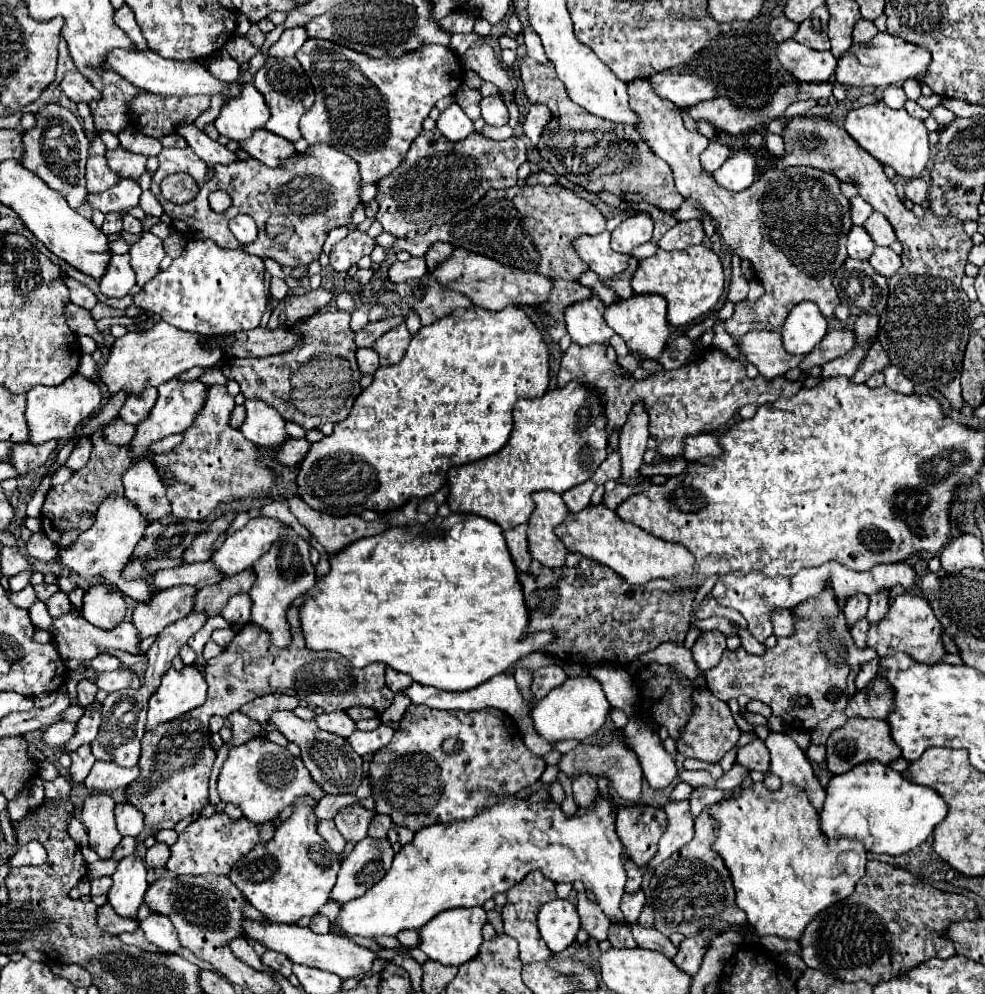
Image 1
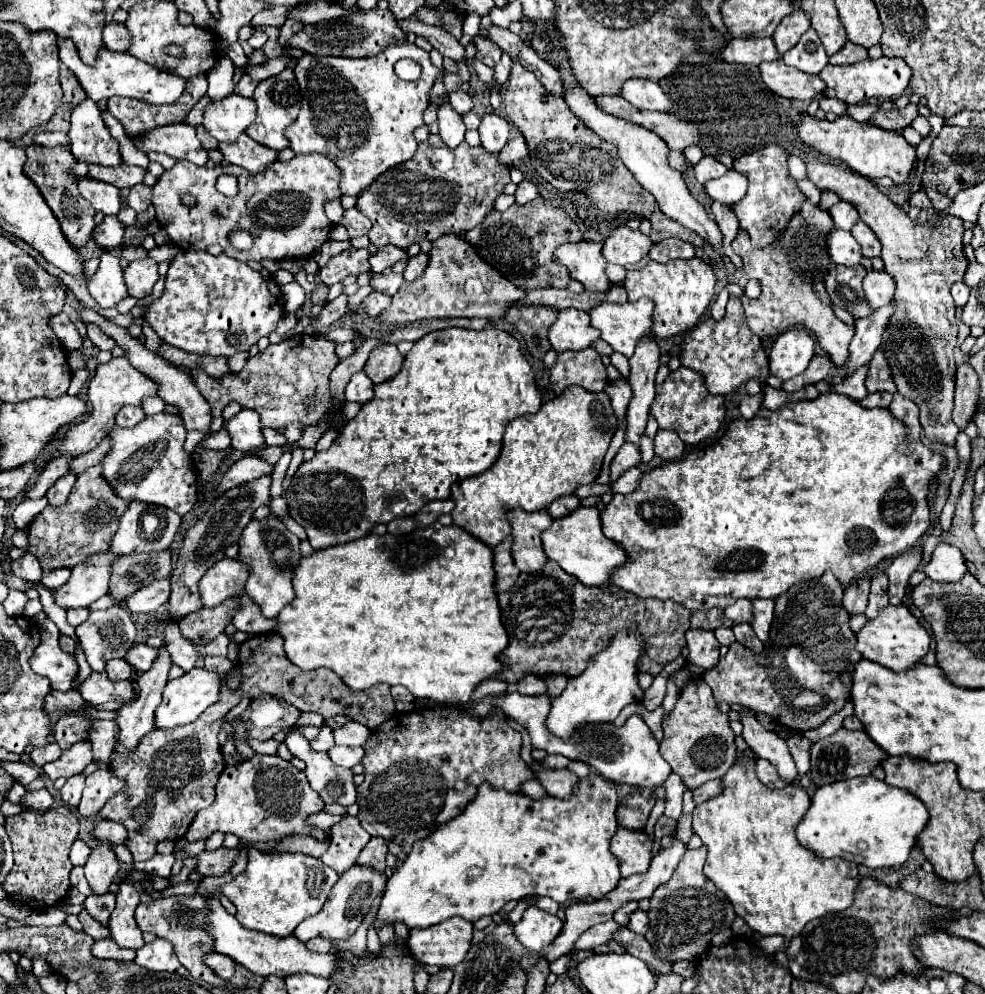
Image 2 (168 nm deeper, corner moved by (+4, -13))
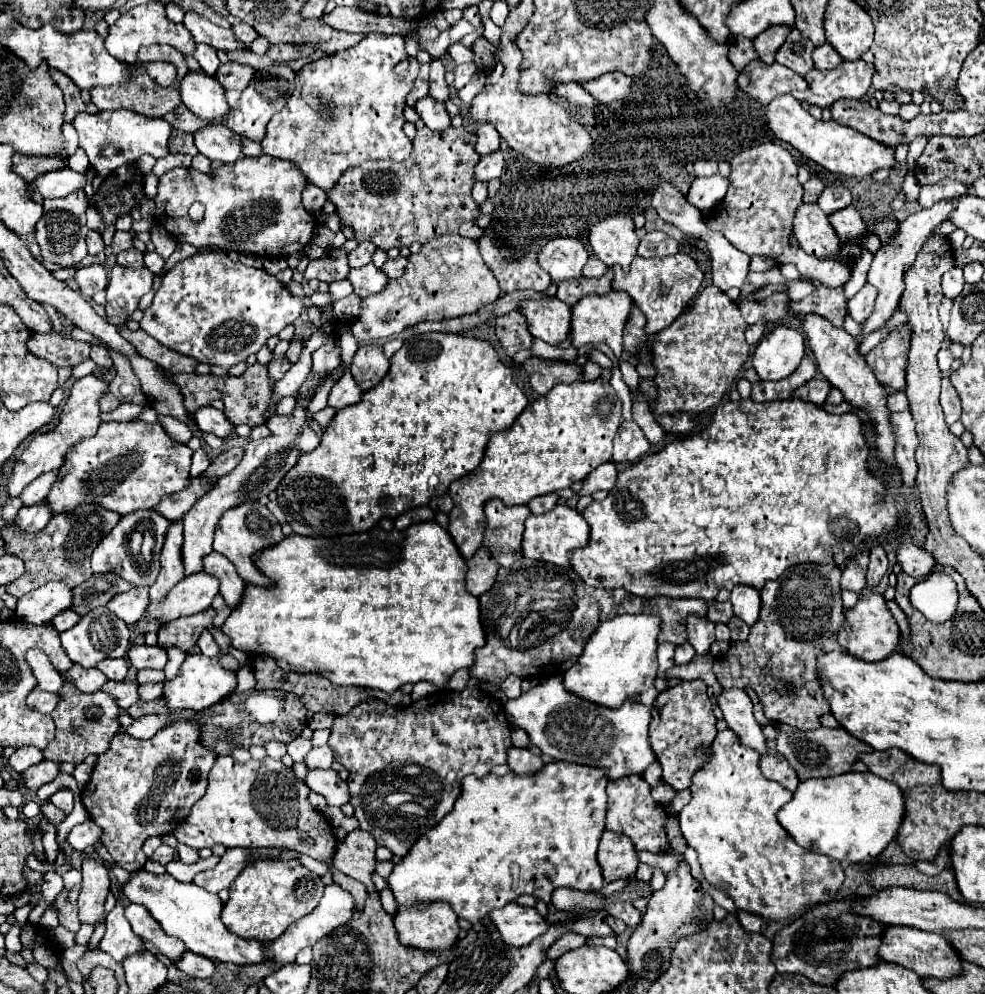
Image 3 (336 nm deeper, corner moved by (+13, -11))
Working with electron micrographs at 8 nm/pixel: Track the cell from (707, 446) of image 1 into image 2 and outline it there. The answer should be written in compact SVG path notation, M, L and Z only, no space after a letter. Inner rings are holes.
M657 430L653 442L655 442L655 454L661 460L677 460L685 452L685 444L671 430Z

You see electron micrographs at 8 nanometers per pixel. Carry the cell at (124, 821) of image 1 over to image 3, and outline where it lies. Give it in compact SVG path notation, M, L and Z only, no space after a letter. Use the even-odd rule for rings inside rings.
M86 820L78 826L72 828L72 832L68 834L68 842L74 850L86 850L88 846L96 844L102 836L102 828L98 824L94 824L92 820Z

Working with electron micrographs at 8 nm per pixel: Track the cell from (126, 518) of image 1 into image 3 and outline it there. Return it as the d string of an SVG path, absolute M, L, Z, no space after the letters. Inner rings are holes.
M48 582L22 596L14 610L18 620L30 624L48 624L58 612L72 606L72 588L66 582Z

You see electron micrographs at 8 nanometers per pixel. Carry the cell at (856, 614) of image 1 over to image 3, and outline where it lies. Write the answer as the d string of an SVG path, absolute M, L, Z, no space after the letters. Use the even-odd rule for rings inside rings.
M868 552L854 554L854 558L846 564L842 572L842 580L840 580L842 590L860 594L862 588L866 586L866 570L868 570Z

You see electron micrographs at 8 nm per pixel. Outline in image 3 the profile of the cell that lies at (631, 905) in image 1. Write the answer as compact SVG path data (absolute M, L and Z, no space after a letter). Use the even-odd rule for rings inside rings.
M568 932L568 934L564 934L562 938L558 938L558 940L550 946L550 950L546 952L546 956L552 958L552 960L556 960L556 958L560 958L560 956L566 954L566 952L584 946L586 942L588 942L586 936L582 936L582 934L574 934L574 932Z

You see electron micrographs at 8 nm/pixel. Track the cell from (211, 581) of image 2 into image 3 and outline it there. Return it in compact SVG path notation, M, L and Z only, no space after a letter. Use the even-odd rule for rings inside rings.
M204 570L190 574L168 592L164 604L160 606L150 604L148 616L152 620L162 618L164 622L170 622L182 616L198 614L212 604L214 596L218 594L218 588L220 588L218 578L204 574Z

